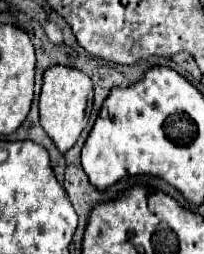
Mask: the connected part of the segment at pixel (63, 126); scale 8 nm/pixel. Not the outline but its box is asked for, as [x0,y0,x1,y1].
[39,66,93,154]

